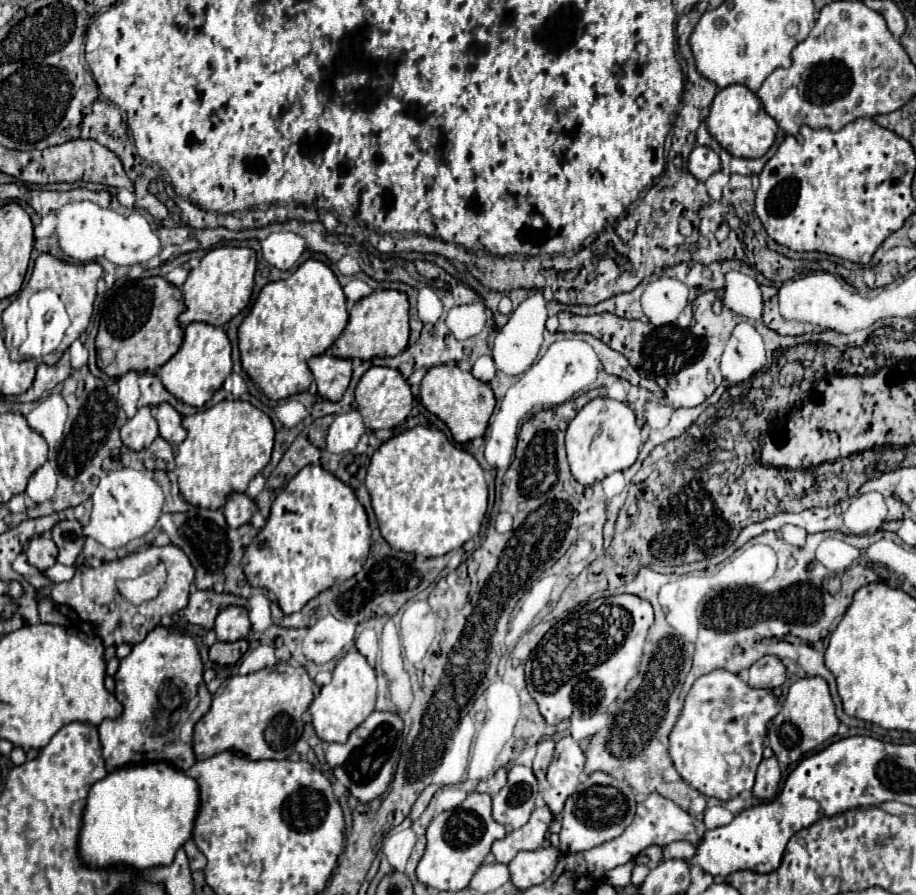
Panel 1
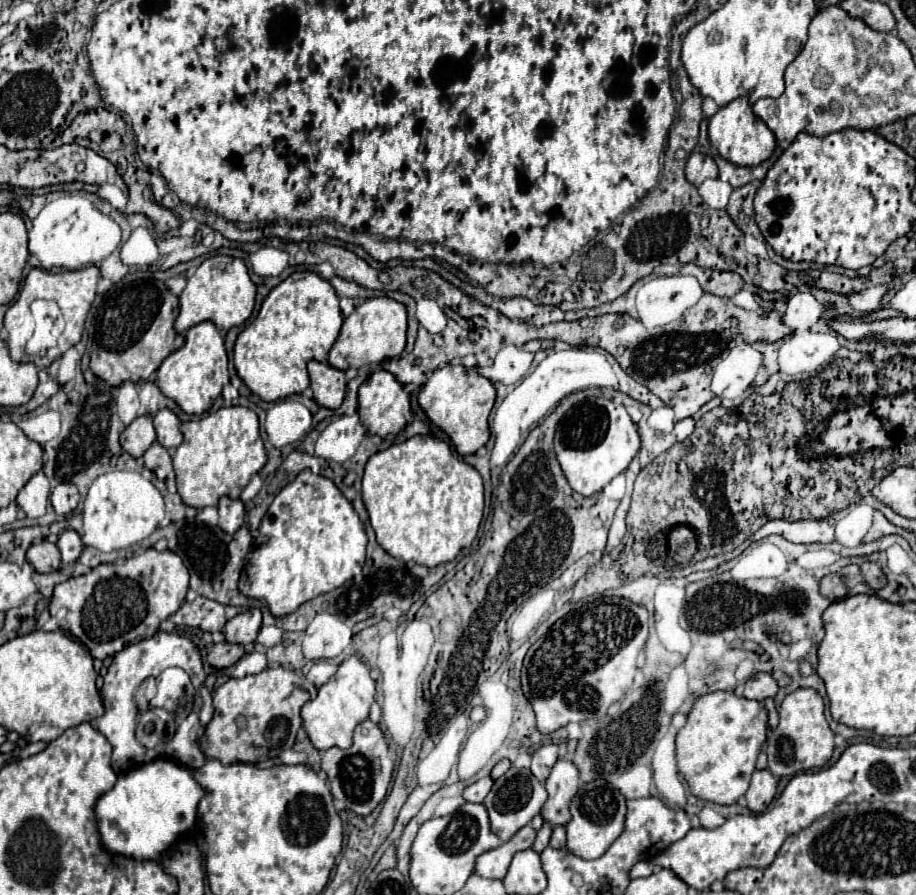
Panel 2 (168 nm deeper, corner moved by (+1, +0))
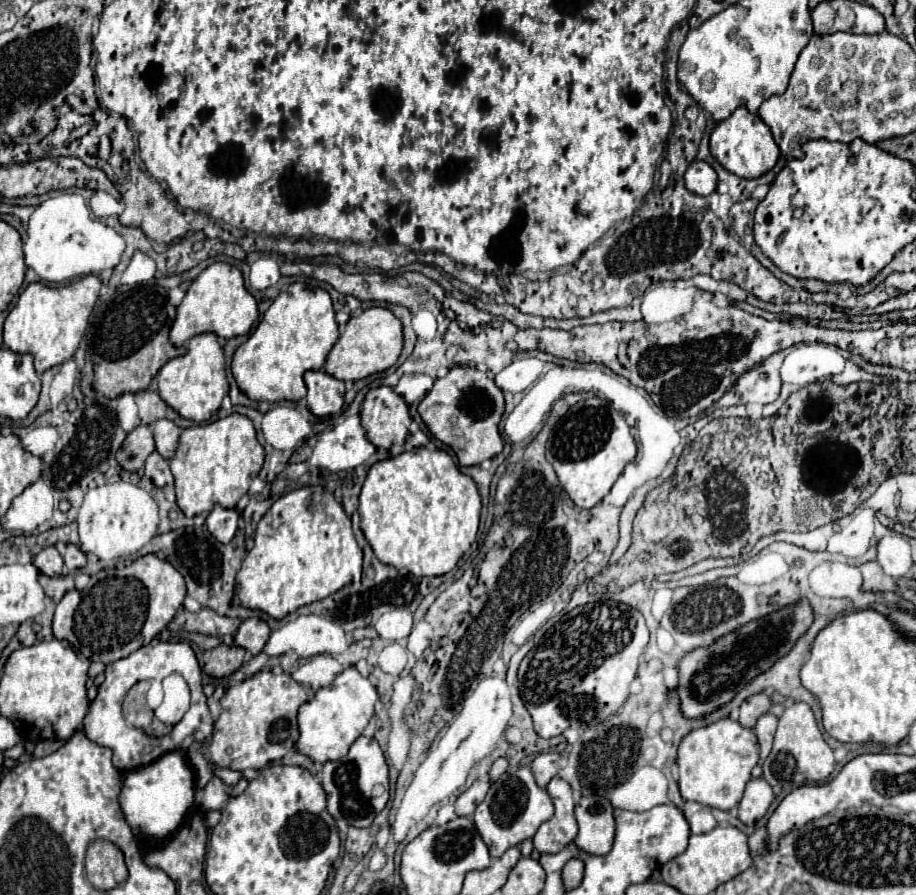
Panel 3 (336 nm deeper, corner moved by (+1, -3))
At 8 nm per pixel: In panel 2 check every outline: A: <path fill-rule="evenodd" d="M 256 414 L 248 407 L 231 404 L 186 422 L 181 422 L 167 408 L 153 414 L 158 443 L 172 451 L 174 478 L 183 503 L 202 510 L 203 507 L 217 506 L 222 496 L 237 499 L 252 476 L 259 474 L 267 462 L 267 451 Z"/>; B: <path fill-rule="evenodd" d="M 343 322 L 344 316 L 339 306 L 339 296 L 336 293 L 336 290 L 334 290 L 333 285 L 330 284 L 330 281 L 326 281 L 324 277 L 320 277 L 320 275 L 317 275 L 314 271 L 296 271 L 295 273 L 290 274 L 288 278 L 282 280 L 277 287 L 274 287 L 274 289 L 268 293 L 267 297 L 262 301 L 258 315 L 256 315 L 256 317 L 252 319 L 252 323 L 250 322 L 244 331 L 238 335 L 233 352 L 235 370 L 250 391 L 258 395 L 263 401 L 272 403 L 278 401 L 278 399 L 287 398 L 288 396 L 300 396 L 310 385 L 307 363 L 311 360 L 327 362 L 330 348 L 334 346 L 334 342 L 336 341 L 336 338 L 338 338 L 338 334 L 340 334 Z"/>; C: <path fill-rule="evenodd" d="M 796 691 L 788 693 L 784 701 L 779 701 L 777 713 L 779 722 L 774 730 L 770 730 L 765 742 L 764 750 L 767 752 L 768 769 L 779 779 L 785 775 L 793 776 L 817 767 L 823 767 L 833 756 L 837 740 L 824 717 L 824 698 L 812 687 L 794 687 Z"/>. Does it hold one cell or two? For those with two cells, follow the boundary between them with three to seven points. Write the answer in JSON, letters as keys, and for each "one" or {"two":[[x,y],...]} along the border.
{"A":{"two":[[181,422],[179,431],[182,440],[171,450]]},"B":"one","C":"one"}

